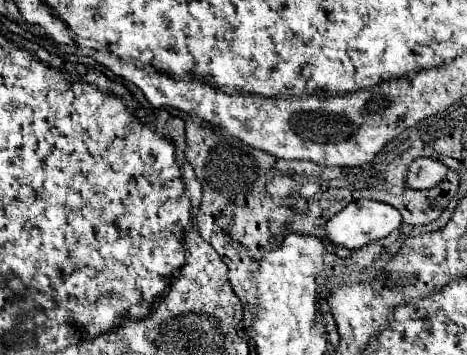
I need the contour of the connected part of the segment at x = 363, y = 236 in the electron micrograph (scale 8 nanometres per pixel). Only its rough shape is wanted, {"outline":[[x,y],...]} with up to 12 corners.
{"outline":[[358,199],[326,223],[326,237],[358,249],[388,237],[402,215]]}

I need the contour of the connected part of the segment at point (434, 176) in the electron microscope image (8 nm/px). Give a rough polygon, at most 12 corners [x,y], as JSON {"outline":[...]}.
{"outline":[[418,157],[408,169],[412,189],[430,189],[444,181],[448,167]]}

